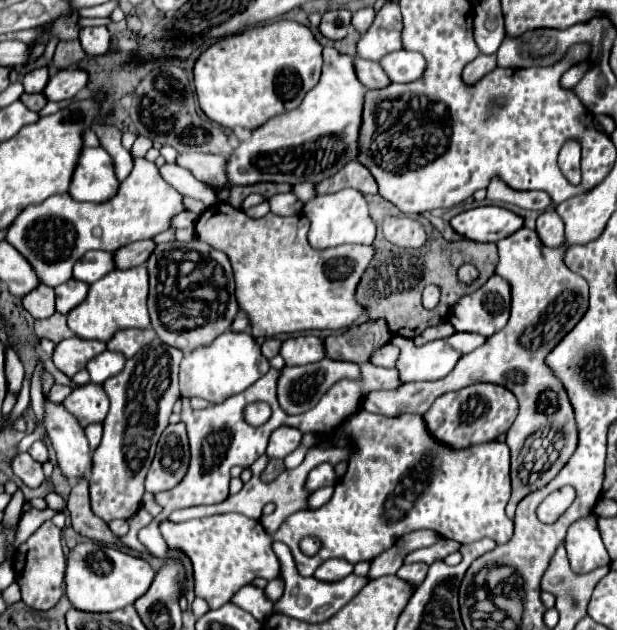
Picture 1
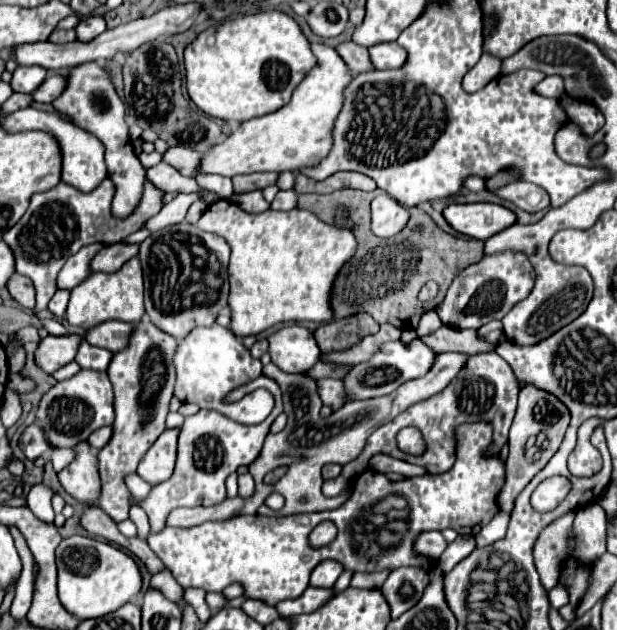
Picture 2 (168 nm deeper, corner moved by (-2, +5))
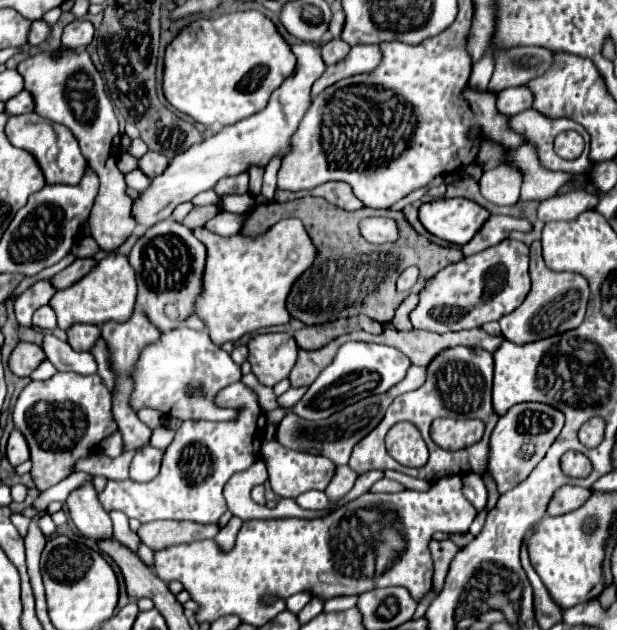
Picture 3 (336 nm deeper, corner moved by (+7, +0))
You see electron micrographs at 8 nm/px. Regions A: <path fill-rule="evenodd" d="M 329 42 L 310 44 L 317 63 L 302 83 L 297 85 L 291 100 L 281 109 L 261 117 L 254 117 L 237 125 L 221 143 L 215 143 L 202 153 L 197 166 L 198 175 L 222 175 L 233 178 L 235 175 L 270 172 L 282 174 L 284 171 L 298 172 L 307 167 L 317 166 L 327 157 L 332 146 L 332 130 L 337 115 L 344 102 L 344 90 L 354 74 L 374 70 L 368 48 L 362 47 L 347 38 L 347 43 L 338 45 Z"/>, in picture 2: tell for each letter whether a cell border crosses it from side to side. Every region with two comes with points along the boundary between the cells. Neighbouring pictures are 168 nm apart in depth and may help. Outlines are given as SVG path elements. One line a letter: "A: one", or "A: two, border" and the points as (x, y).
A: two, border (334, 45), (334, 50), (352, 75)

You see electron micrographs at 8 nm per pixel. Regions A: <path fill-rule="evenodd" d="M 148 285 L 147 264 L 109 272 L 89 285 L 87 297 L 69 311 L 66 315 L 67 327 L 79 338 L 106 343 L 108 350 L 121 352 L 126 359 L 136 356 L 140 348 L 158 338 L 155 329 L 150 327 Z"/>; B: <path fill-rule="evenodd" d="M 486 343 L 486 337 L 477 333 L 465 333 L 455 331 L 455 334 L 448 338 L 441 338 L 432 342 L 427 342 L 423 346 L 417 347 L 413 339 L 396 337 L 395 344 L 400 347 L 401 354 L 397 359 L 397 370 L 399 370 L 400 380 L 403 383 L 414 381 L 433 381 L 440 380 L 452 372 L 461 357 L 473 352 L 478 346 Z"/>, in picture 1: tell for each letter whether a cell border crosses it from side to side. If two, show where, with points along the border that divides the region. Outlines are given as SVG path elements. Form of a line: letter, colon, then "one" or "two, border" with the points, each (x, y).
A: two, border (149, 327), (120, 329), (105, 342)
B: one

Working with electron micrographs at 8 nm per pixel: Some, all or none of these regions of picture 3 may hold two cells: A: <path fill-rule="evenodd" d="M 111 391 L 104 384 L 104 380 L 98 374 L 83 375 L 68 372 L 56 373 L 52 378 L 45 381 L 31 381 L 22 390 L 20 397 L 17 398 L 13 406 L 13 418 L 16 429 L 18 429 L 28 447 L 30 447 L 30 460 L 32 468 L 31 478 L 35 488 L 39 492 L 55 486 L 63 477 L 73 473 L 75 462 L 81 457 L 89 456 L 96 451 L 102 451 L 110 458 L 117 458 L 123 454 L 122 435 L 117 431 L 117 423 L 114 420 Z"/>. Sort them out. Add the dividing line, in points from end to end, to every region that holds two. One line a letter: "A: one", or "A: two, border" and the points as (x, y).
A: two, border (116, 431), (110, 433), (98, 443), (99, 450)

